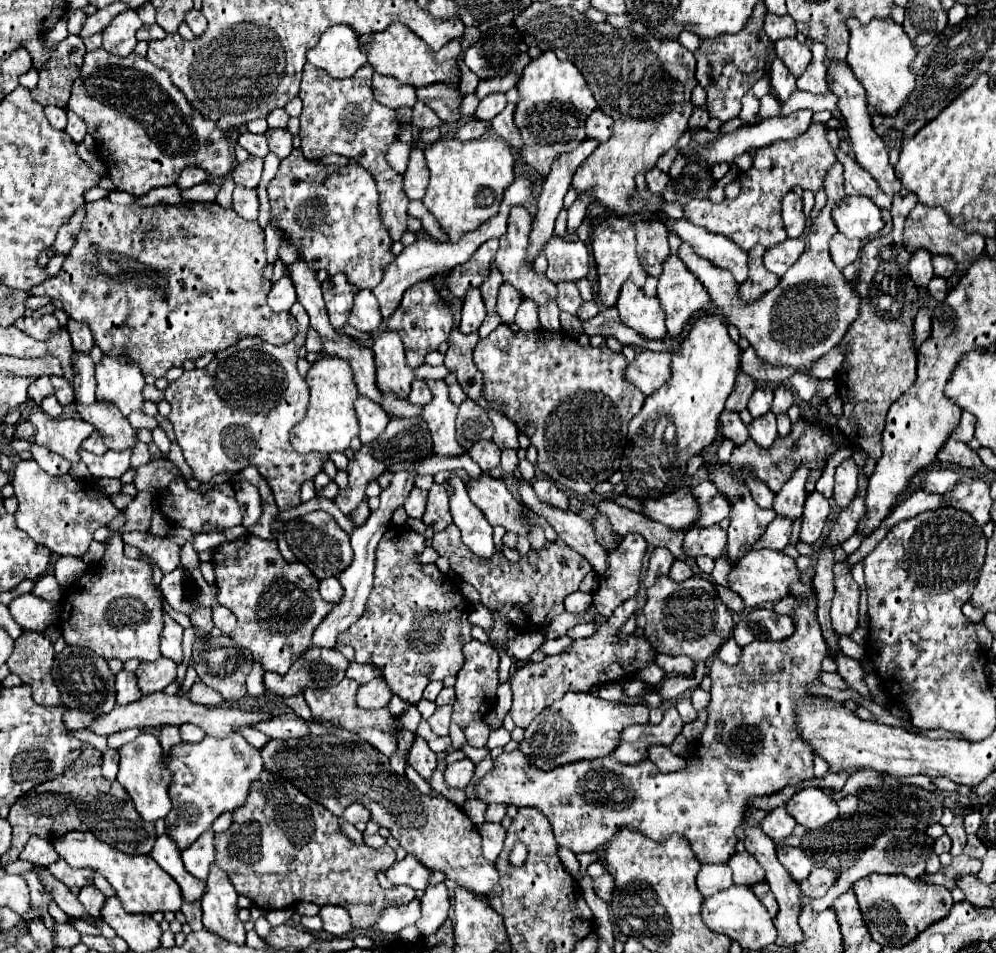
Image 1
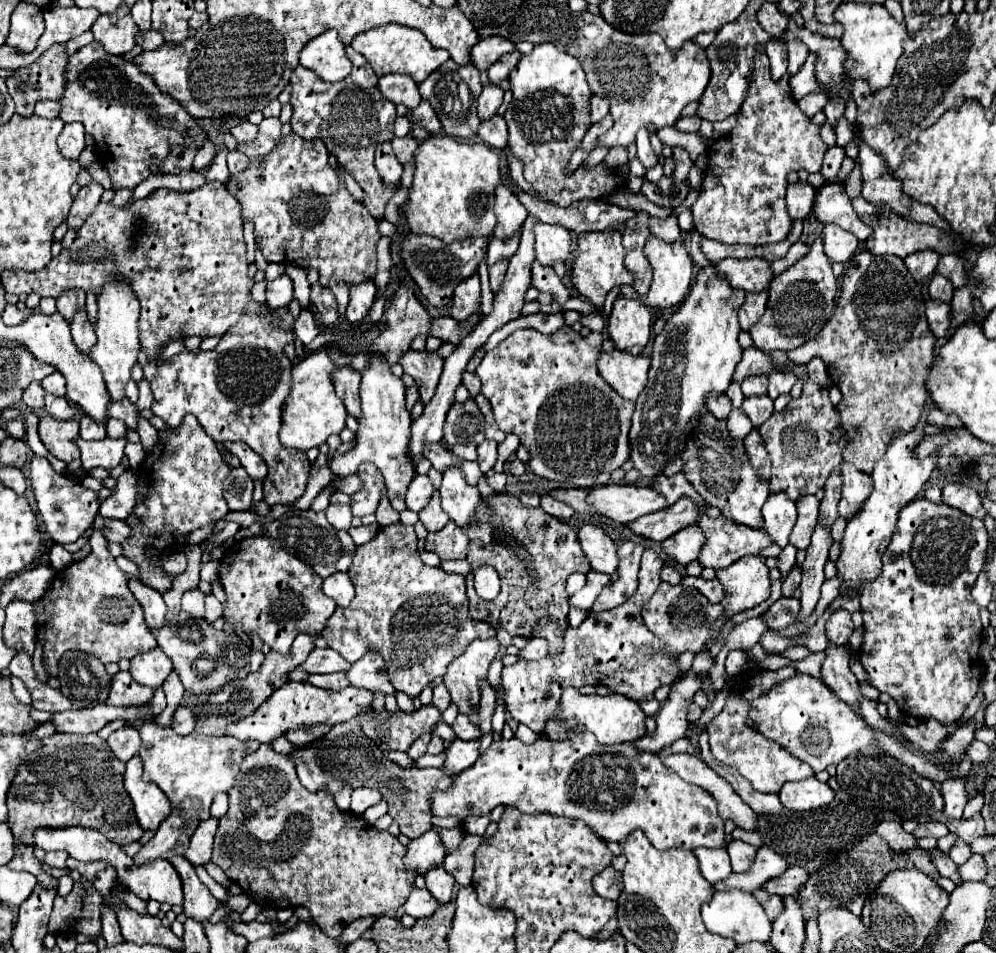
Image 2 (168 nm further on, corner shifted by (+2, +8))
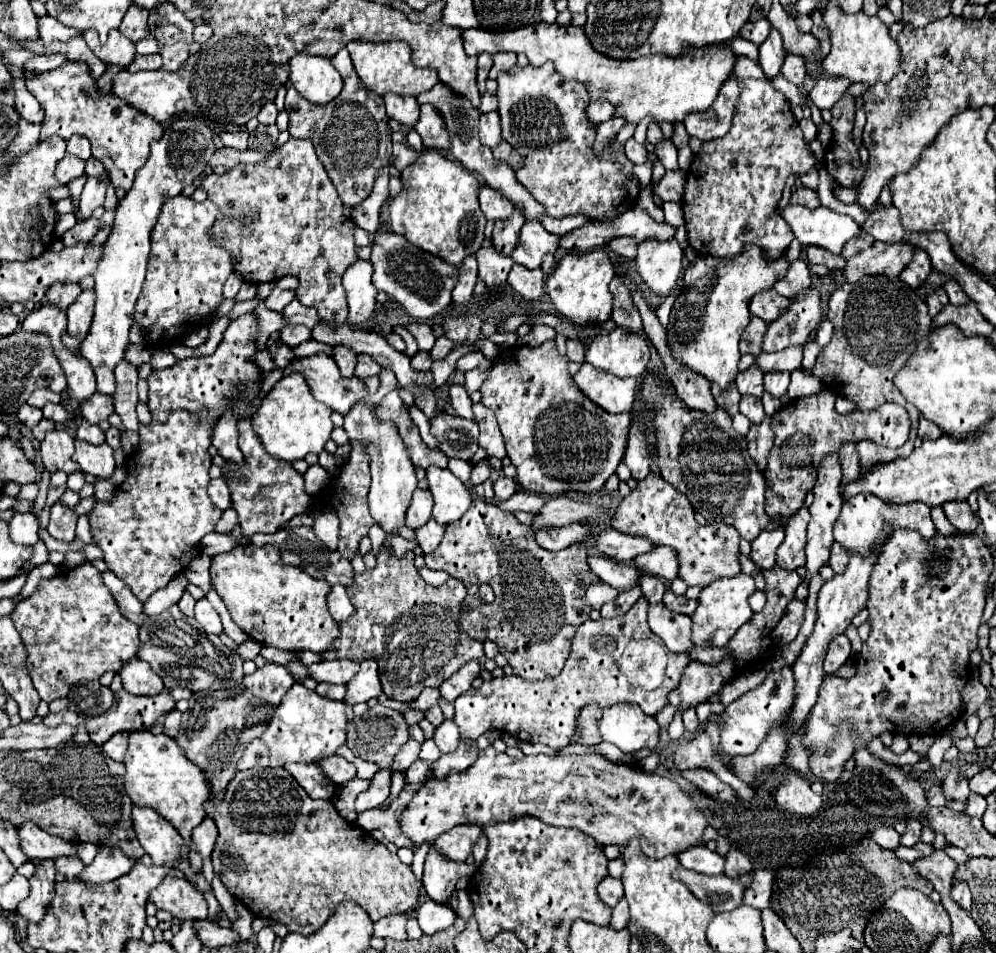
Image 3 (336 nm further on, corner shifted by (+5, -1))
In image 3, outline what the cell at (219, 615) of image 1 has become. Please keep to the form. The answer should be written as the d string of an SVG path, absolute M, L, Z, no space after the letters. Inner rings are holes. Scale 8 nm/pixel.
M204 597L196 603L196 621L208 631L208 633L216 633L220 635L222 633L222 621L220 621L220 615L216 613L216 609L212 607L212 603Z

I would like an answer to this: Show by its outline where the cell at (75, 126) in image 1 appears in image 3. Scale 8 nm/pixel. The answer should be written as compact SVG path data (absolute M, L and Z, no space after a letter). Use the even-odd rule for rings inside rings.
M66 153L64 159L58 161L58 167L56 167L56 179L60 183L68 183L70 179L76 179L84 173L84 161L78 159L76 155L70 155Z

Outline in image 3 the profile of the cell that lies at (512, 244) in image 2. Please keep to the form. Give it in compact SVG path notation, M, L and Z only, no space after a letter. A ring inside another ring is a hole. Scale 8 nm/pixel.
M518 207L510 219L496 221L494 237L492 237L494 249L502 251L502 255L510 255L510 251L514 251L514 245L518 245L518 235L520 235L522 223L524 223L524 217Z

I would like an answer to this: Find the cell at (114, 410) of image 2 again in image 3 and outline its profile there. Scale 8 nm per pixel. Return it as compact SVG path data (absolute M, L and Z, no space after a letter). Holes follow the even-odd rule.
M94 393L90 397L90 401L86 401L82 407L82 417L90 423L100 423L104 419L108 419L108 415L114 413L114 399L110 395L102 395L102 393Z

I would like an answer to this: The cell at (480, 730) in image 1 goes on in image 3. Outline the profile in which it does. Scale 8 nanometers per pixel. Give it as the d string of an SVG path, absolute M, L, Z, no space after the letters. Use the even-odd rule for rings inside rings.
M444 721L442 725L436 727L434 741L442 753L450 753L450 751L458 749L458 743L460 743L458 725L454 721Z

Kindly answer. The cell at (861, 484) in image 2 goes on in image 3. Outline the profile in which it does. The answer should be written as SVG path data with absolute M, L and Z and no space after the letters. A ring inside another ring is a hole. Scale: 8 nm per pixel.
M858 493L850 499L844 501L840 517L834 523L834 539L838 543L842 543L842 547L846 551L860 551L862 555L868 555L870 549L874 547L874 543L880 539L882 531L888 533L888 537L892 535L894 529L916 529L922 533L924 539L930 539L936 535L936 527L932 523L930 517L930 507L924 503L902 503L902 505L886 505L882 503L882 499L876 499L876 495L866 495L866 493Z

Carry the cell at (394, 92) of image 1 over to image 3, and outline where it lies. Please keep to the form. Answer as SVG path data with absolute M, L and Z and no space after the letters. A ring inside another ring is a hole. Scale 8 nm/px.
M386 93L384 103L386 103L386 113L390 119L396 119L398 123L404 123L410 127L418 121L420 105L414 97L402 97L402 95L394 95L394 93Z

